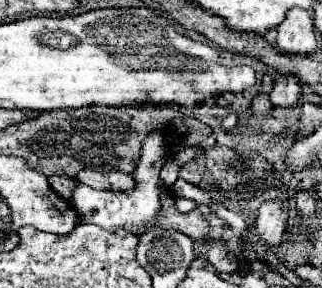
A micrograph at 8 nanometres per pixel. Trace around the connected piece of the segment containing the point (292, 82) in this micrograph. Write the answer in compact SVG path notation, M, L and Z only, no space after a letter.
M276 74L270 100L274 106L288 108L300 98L300 82L294 74Z

